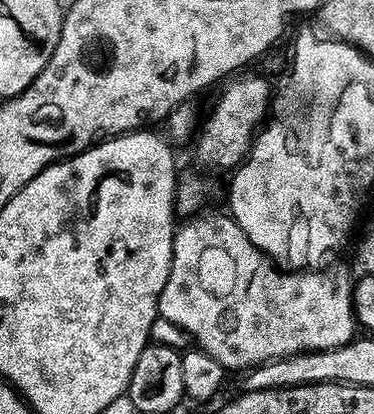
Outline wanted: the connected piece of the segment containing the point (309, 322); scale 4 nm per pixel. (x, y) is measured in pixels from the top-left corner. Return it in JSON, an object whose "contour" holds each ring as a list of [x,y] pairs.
{"contour":[[[209,210],[188,216],[173,232],[171,269],[157,306],[160,318],[179,325],[229,373],[244,373],[273,359],[353,342],[355,318],[348,274],[326,269],[282,270],[239,229],[232,215]]]}

